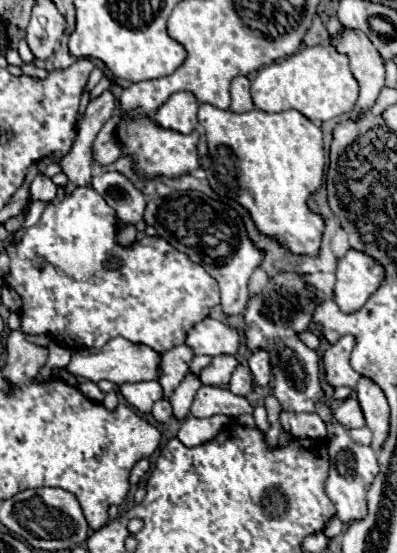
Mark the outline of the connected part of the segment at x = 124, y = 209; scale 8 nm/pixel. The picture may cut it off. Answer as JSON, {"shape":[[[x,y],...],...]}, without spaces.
{"shape":[[[106,171],[92,179],[92,187],[116,211],[118,231],[126,225],[136,225],[142,221],[142,213],[146,207],[144,195],[122,173]]]}

